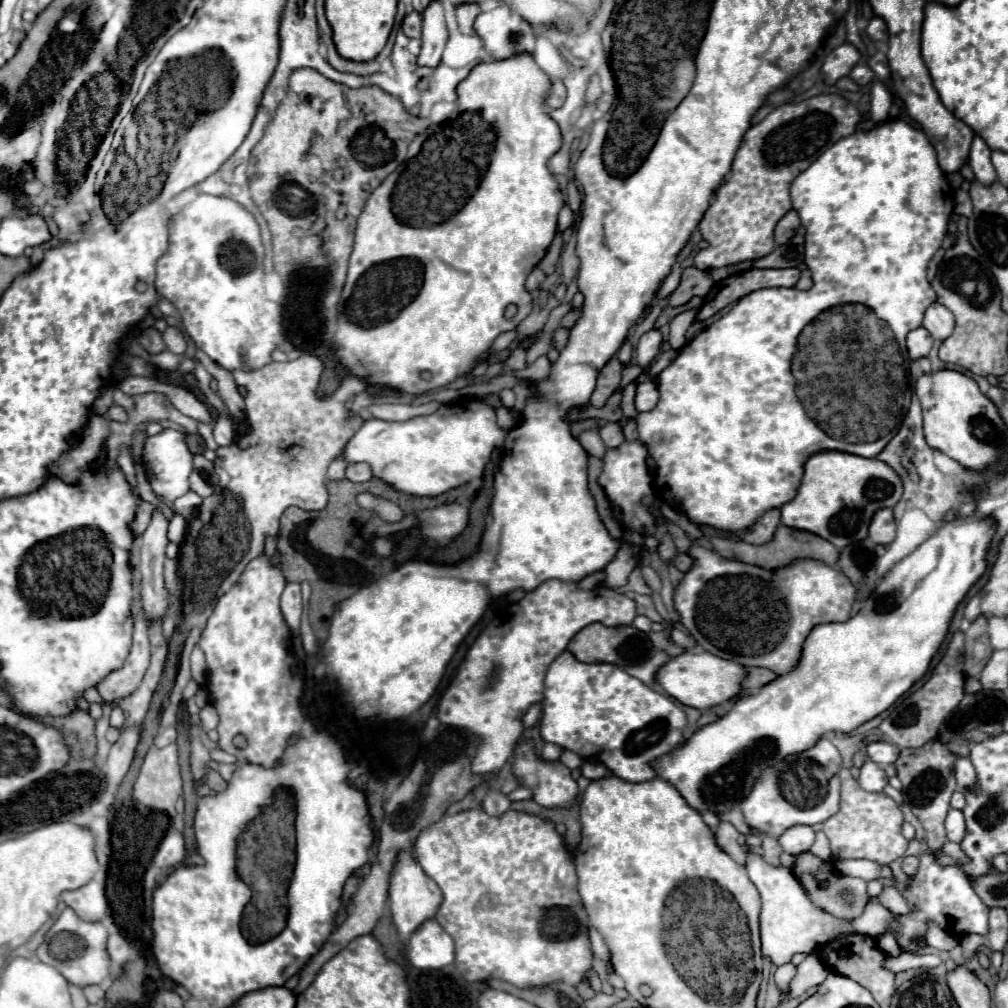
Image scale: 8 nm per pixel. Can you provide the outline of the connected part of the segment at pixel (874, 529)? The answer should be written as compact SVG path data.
M880 509L876 517L872 517L872 525L868 527L868 537L878 545L888 545L896 537L896 523L892 517L892 509Z

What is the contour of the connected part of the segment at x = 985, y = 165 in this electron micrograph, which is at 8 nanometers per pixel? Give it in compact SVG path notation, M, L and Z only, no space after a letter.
M976 135L974 141L972 141L972 147L970 147L968 163L970 163L976 179L982 185L990 185L996 179L996 171L994 171L994 165L990 161L990 153L992 153L992 149L984 143L982 137Z

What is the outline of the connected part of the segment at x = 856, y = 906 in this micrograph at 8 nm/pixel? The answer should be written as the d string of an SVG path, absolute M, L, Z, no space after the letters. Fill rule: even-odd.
M804 851L800 855L794 855L794 865L792 865L792 873L796 875L796 879L800 881L802 889L808 893L808 897L812 899L814 905L818 905L820 909L824 909L826 913L832 913L836 919L842 919L842 921L854 921L856 917L860 917L860 913L864 913L864 905L868 905L870 901L870 895L868 895L868 889L866 889L866 881L864 879L858 879L858 877L850 877L850 875L842 875L836 871L836 863L832 861L824 861L820 859L818 855L810 853L810 851ZM850 887L856 895L854 903L848 907L842 897L840 897L840 891Z

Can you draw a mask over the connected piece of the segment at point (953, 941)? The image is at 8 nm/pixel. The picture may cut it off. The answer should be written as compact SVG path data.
M928 923L928 931L926 931L926 943L936 947L936 949L942 949L942 951L950 951L952 947L958 945L958 939L952 937L948 931L940 929L936 923Z

